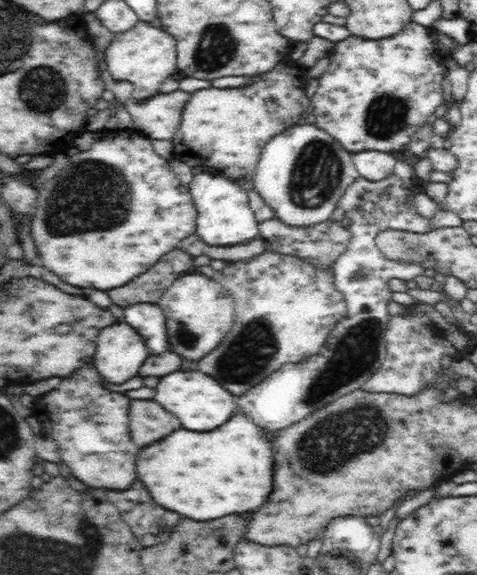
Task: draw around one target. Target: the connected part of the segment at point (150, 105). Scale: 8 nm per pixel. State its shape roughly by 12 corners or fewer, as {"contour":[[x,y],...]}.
{"contour":[[176,90],[124,104],[131,129],[171,140],[190,100]]}

